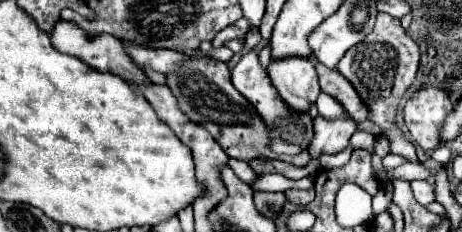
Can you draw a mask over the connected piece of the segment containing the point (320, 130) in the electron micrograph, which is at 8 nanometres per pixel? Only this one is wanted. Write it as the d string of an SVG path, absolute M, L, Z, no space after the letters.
M318 115L314 119L314 141L308 149L312 159L318 159L324 153L338 153L348 147L352 133L356 131L356 121L350 115L338 119L326 119Z

